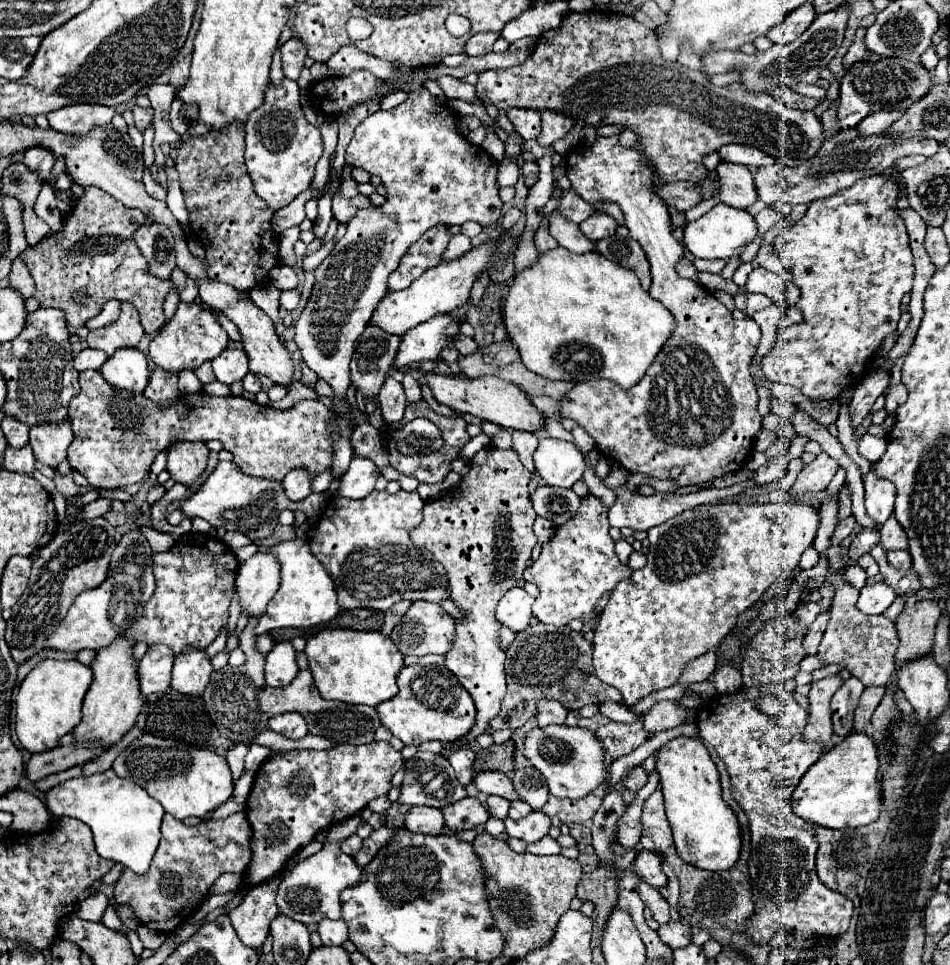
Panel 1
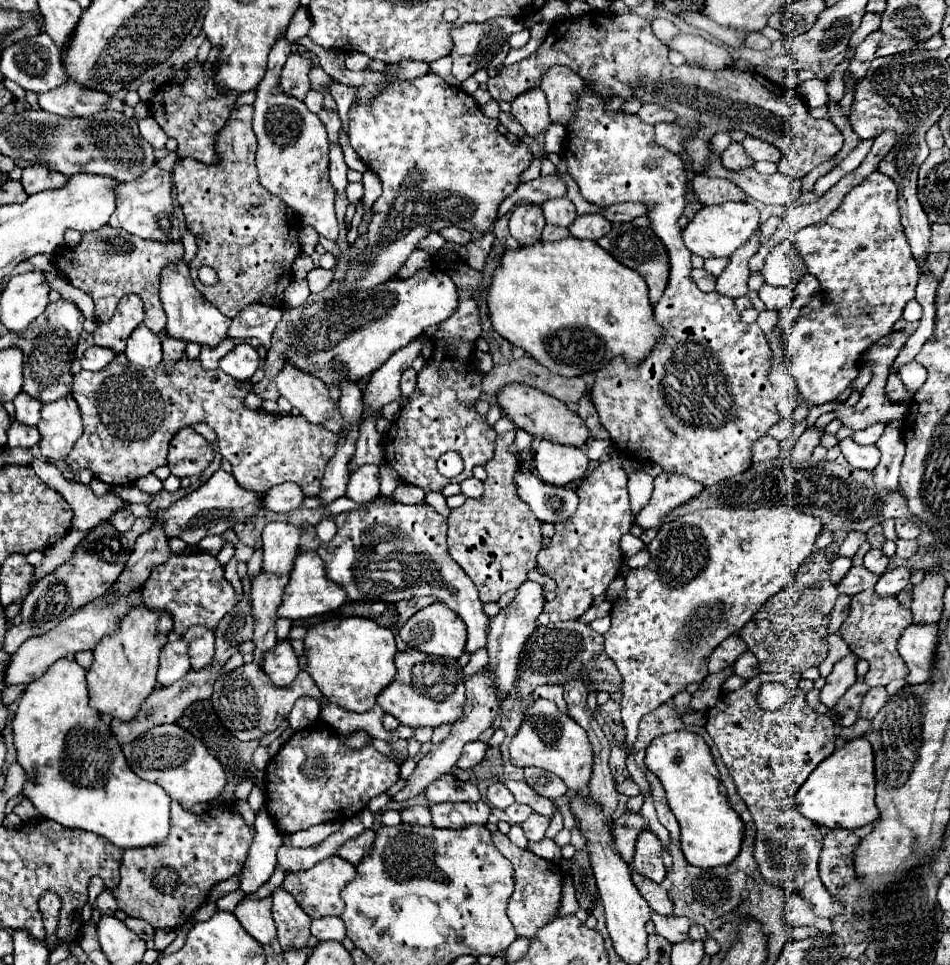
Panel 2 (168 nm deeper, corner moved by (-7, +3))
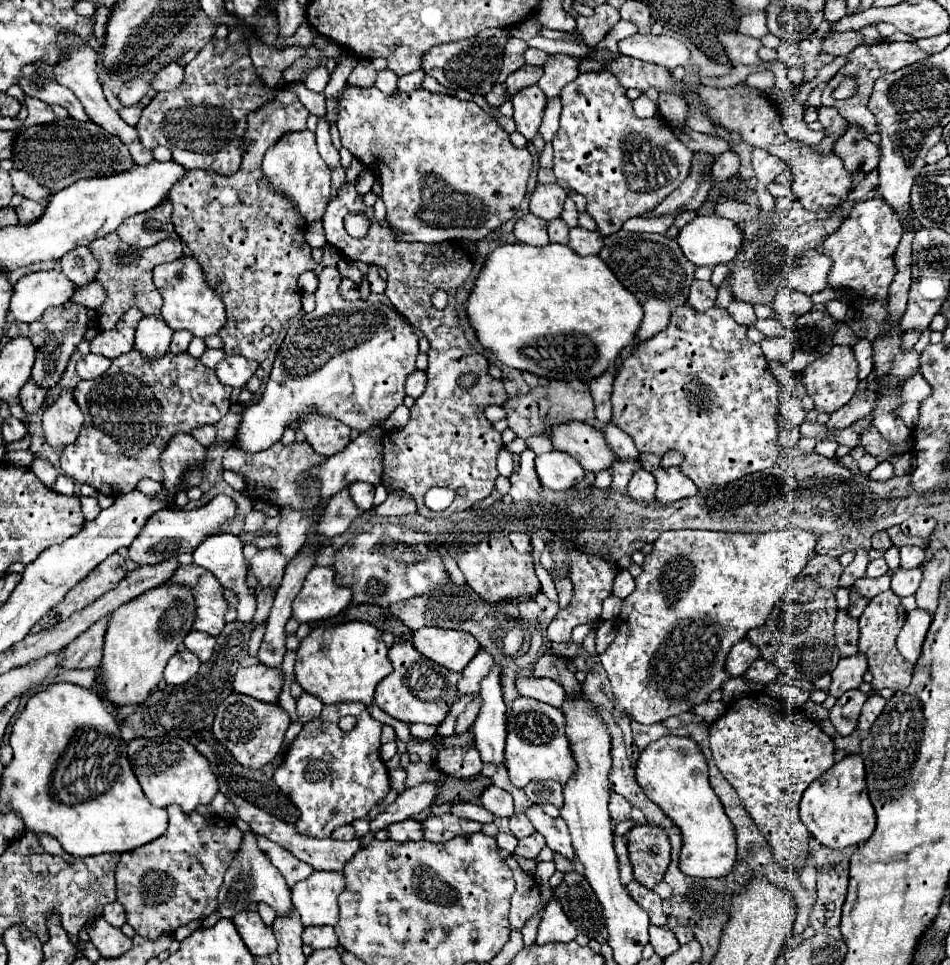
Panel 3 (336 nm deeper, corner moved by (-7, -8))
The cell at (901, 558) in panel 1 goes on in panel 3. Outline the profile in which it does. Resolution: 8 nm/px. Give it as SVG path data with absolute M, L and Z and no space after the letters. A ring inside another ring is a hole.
M904 546L900 548L900 558L902 558L902 568L918 568L926 560L924 548L918 546Z

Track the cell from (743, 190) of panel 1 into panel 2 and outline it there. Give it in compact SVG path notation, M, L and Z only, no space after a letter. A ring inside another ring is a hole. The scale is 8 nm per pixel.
M732 141L726 151L722 153L722 165L728 169L728 171L740 171L740 169L748 169L754 165L754 161L744 153L742 145Z

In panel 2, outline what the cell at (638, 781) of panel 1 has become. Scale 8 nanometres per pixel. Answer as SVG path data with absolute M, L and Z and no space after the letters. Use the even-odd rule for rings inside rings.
M628 777L628 779L622 781L622 783L616 783L616 791L618 791L618 793L624 793L624 795L628 795L628 797L640 795L640 787L638 787L638 783L636 783L632 777Z

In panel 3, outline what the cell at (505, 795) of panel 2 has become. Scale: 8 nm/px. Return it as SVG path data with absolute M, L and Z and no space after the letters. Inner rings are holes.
M488 786L482 796L482 808L490 810L496 818L502 818L502 816L512 816L514 814L514 804L512 804L512 796L502 790L502 788L496 788L496 786Z

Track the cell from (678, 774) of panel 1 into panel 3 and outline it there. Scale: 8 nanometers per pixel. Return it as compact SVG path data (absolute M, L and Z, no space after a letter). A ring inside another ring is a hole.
M664 736L656 742L652 742L638 758L636 762L636 782L646 792L648 798L652 798L664 812L670 816L670 820L680 828L682 832L682 852L680 852L680 870L686 876L694 878L722 878L726 876L732 866L736 864L736 836L734 826L728 820L724 806L716 792L712 790L708 782L708 764L698 748L698 744L692 738L680 738L680 736Z

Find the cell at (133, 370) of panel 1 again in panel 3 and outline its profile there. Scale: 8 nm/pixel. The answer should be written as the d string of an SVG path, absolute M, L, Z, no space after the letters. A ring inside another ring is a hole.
M144 316L136 328L134 348L148 358L162 356L164 352L168 352L170 340L172 340L172 328L164 324L162 316Z

